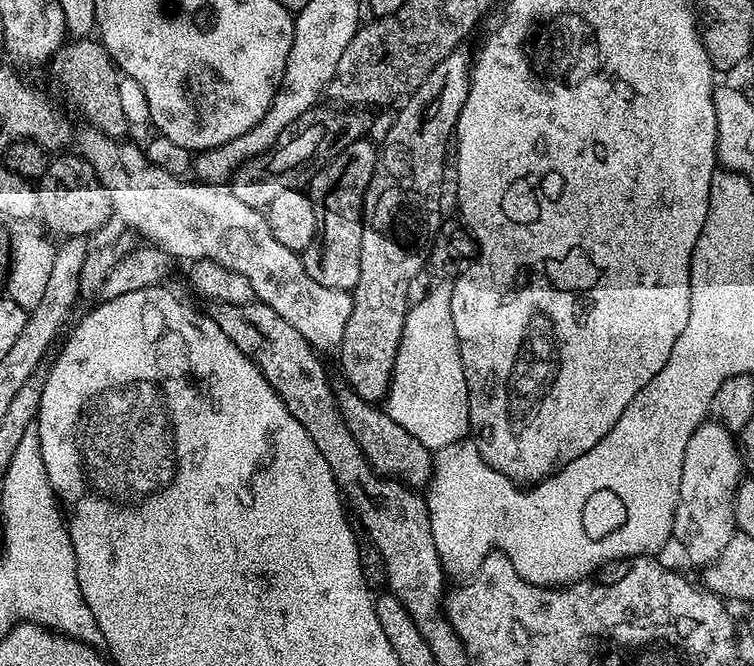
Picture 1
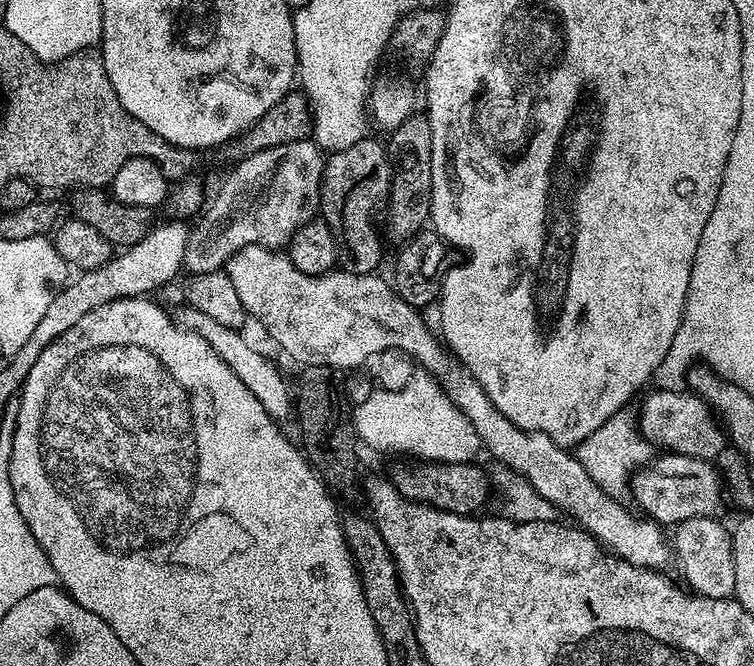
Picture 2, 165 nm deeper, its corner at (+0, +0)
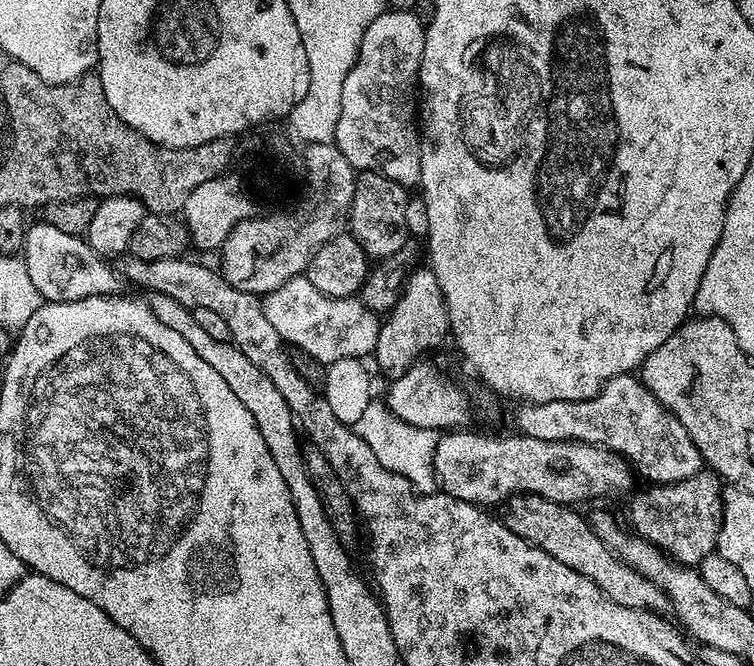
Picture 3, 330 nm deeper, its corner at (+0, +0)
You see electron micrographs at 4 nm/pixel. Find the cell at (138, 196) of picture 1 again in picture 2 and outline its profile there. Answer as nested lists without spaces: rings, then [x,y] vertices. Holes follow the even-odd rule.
[[[260,244],[248,245],[233,254],[226,265],[226,271],[230,282],[234,282],[234,290],[238,290],[238,298],[242,298],[242,306],[246,306],[249,317],[253,321],[257,320],[268,331],[269,338],[290,359],[297,360],[298,365],[356,370],[367,365],[368,360],[374,358],[374,354],[387,348],[397,348],[410,354],[421,369],[431,369],[453,406],[457,407],[474,426],[486,452],[488,448],[489,454],[494,459],[501,460],[504,463],[501,465],[507,471],[515,472],[527,484],[534,486],[537,494],[544,500],[549,500],[553,509],[560,511],[561,508],[566,515],[573,516],[568,518],[575,521],[585,532],[589,532],[601,548],[639,568],[664,570],[667,569],[668,563],[670,565],[673,563],[674,552],[670,547],[669,537],[667,540],[660,533],[663,532],[661,525],[647,518],[636,520],[637,513],[627,512],[616,501],[619,499],[613,493],[603,492],[594,482],[594,478],[586,474],[580,460],[576,459],[569,449],[558,446],[546,434],[527,432],[514,426],[490,402],[490,398],[486,398],[486,392],[482,390],[482,386],[478,386],[478,382],[464,369],[464,365],[441,343],[433,329],[424,323],[423,315],[417,309],[411,308],[385,277],[384,281],[380,274],[358,274],[351,270],[345,270],[345,272],[333,270],[324,276],[307,276],[302,274],[302,270],[298,270],[298,266],[294,266],[294,262],[283,251],[264,248]]]

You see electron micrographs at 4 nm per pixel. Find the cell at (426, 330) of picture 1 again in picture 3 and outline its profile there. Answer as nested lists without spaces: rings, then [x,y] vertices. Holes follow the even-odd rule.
[[[372,400],[355,424],[354,430],[370,446],[382,466],[406,478],[420,495],[433,495],[437,491],[433,454],[439,437],[433,429],[412,427],[393,415],[388,410],[387,403]]]

